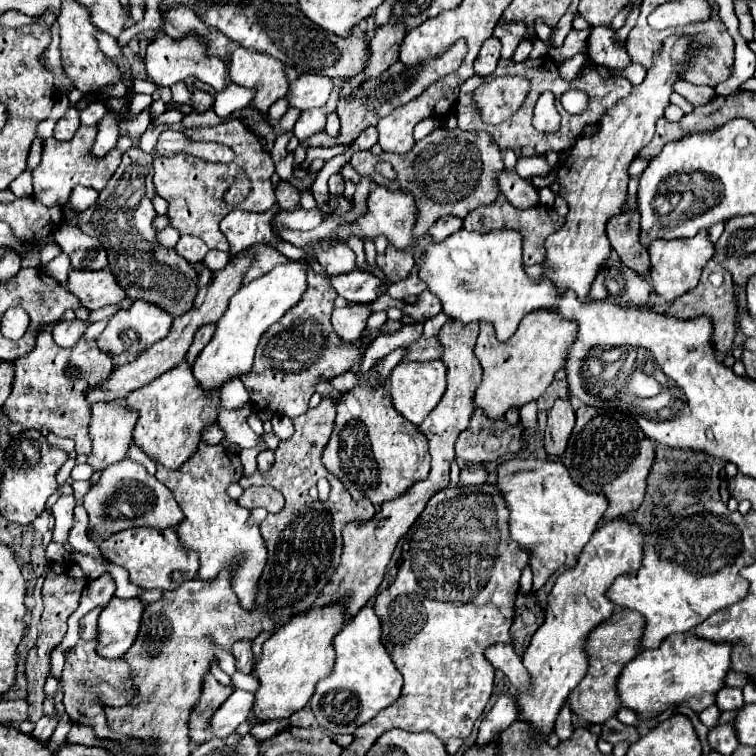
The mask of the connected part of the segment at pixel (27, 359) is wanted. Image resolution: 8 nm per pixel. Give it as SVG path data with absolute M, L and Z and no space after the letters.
M42 331L36 337L36 347L28 355L18 357L14 361L14 365L16 365L16 375L14 375L14 383L12 383L6 405L4 405L4 411L10 415L10 419L14 423L22 423L28 430L46 427L48 431L56 433L58 437L70 437L76 441L76 453L88 455L92 451L92 439L88 435L90 405L86 403L82 393L86 393L88 387L96 387L102 379L106 379L114 371L114 365L112 365L112 359L108 357L108 353L102 353L94 341L86 343L84 339L80 339L70 349L62 349L54 343L50 331Z

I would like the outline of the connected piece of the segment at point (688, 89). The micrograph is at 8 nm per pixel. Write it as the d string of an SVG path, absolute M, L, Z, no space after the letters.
M679 79L673 85L673 90L684 97L694 107L705 105L716 96L713 87L706 85L697 86L682 79Z

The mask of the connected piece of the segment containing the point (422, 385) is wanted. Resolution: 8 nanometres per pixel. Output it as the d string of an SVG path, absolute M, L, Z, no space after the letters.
M434 359L434 361L402 361L398 363L392 373L390 373L390 395L392 395L392 403L394 407L414 425L420 425L424 421L424 415L428 415L440 401L440 397L444 395L446 389L446 375L448 369L446 365L442 365L442 361Z

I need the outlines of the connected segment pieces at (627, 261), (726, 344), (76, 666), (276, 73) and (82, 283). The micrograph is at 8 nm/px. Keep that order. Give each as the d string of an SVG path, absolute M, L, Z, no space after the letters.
M638 207L624 209L620 215L612 217L606 225L606 235L612 249L620 255L622 263L640 275L648 275L650 257L648 249L640 243L640 213Z
M710 261L702 271L698 287L684 293L676 301L672 301L668 305L666 313L672 315L672 317L678 317L678 319L692 319L692 317L698 317L698 315L708 315L712 319L712 323L714 323L714 339L712 339L712 343L714 343L716 351L718 353L730 351L732 341L736 337L736 295L734 295L734 281L732 281L730 273L722 265Z
M80 639L72 649L66 651L66 665L64 665L64 671L60 677L60 685L64 691L64 707L66 707L70 721L76 725L94 727L98 737L106 735L108 723L98 705L98 701L102 701L102 681L124 691L124 689L132 687L132 681L128 681L128 677L132 677L132 673L128 673L128 663L122 657L120 659L104 659L96 653L96 641Z
M236 47L230 55L230 81L242 87L254 87L256 99L252 107L258 107L262 113L270 109L272 103L286 97L288 79L284 73L284 65L268 53L260 53L254 49Z
M106 269L102 271L76 271L68 273L68 291L80 299L80 303L94 311L110 303L122 301L126 295L118 287L114 275Z

